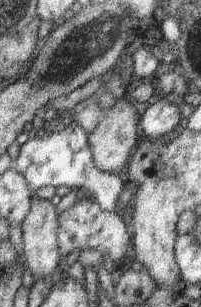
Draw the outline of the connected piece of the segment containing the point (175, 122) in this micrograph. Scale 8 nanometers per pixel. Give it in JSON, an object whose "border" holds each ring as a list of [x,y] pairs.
{"border":[[[162,97],[152,103],[139,118],[141,135],[158,138],[172,131],[184,121],[178,105]]]}

